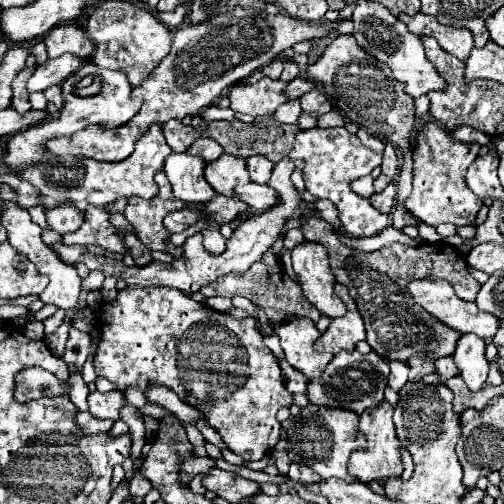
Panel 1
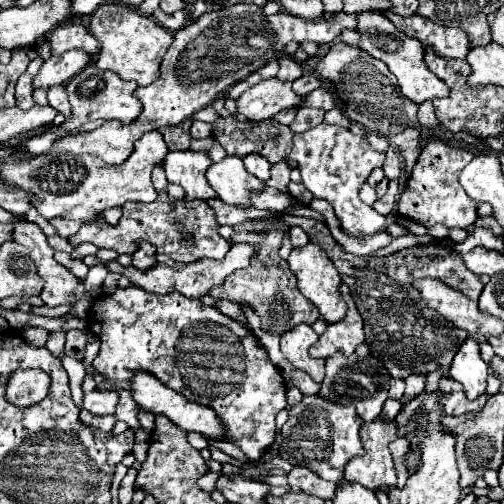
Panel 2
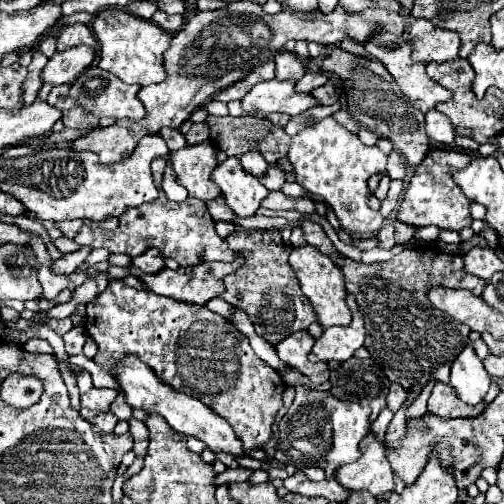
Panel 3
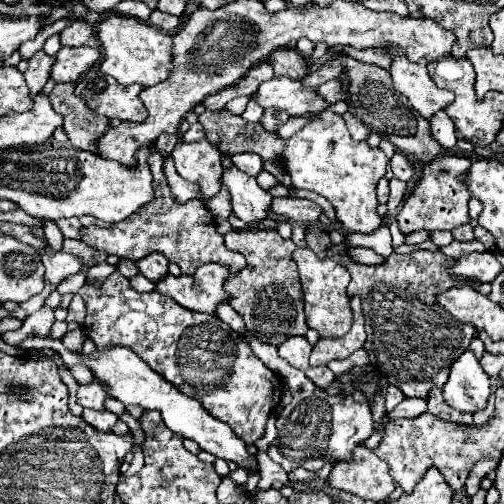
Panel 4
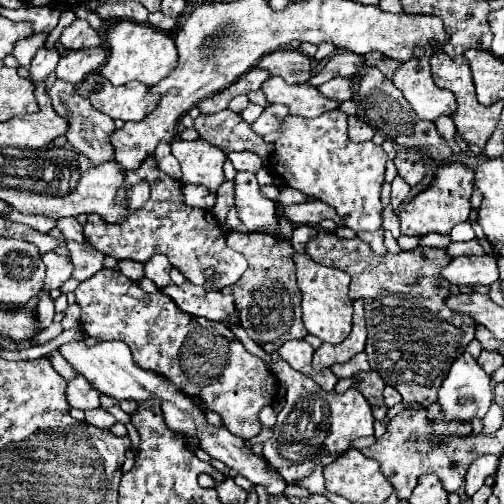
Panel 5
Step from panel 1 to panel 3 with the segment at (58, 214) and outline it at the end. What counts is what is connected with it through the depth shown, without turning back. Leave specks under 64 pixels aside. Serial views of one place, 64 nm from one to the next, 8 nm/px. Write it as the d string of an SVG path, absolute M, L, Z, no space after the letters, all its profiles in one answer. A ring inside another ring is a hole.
M66 220L66 222L56 222L56 226L62 230L62 234L66 236L66 238L74 238L76 234L78 234L78 230L80 230L80 226L82 226L84 222L82 220Z

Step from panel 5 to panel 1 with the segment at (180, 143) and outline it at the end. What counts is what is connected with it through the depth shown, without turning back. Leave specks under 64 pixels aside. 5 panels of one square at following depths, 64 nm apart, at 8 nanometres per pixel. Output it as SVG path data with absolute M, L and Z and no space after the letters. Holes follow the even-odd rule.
M170 154L164 172L172 184L174 196L184 202L210 202L218 194L204 178L204 158L190 154Z

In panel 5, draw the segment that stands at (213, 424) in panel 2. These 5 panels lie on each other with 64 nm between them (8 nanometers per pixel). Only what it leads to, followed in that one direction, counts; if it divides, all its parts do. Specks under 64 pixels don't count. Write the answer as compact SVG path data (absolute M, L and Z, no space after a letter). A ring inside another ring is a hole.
M68 342L68 344L60 346L60 352L102 394L108 394L108 396L116 398L118 402L122 402L122 400L134 400L134 402L160 400L164 420L166 420L166 424L172 432L184 434L188 438L196 438L200 448L206 454L210 454L214 460L224 462L228 468L234 468L238 474L246 476L252 484L264 484L268 488L268 494L282 494L284 492L286 482L282 478L266 472L266 460L264 458L256 456L246 446L246 442L240 440L238 436L234 436L228 428L208 424L204 410L192 398L188 398L184 392L174 388L174 384L170 384L170 380L166 380L164 376L160 376L156 372L140 368L134 362L132 352L124 342L98 342L94 346L86 346L84 342Z

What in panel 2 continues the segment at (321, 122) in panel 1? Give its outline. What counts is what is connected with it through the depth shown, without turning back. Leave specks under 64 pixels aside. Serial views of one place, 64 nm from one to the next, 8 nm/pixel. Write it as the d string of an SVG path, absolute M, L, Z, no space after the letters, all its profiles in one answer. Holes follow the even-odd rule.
M332 108L330 112L326 112L324 116L324 122L326 124L336 124L336 126L344 126L344 128L350 128L350 120L338 110L338 108Z

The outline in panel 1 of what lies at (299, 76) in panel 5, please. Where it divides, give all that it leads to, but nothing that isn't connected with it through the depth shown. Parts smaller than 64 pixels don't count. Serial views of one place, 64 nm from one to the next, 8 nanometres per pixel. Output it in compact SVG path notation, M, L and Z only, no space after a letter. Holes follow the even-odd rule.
M284 60L284 72L282 72L282 82L292 82L296 76L300 76L300 68L294 60Z

